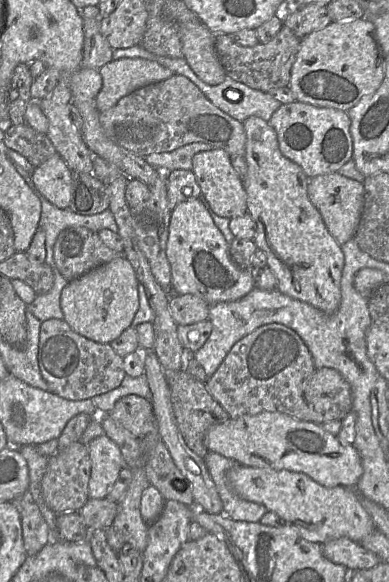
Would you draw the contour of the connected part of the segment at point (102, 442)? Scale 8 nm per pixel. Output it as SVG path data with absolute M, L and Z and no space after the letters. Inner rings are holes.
M106 435L91 440L87 448L91 460L89 498L104 499L125 467L124 460L116 443Z

